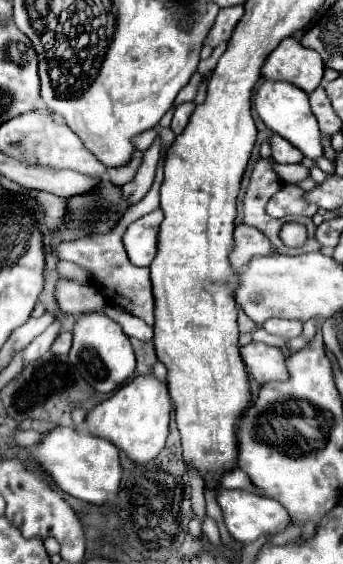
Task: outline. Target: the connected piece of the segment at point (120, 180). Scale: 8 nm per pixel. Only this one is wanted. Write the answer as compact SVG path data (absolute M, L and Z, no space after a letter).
M138 150L132 152L132 158L128 160L128 164L118 166L118 168L108 168L108 170L106 170L110 182L114 182L114 184L118 184L118 186L124 186L128 180L134 178L134 172L138 170L138 164L140 164L140 162L142 162L142 154L140 154Z

